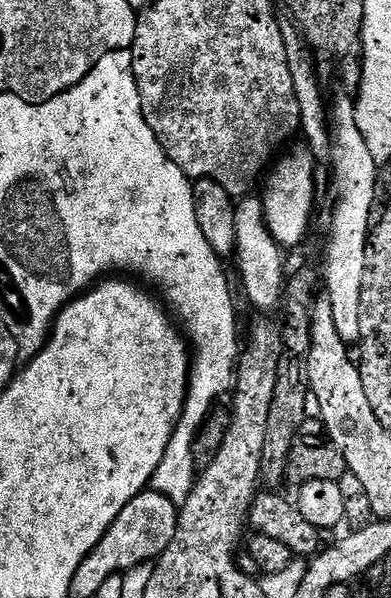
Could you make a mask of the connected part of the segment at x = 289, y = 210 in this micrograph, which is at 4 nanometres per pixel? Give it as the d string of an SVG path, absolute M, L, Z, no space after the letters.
M301 147L295 152L288 153L282 161L279 159L269 169L270 181L266 184L266 196L264 195L266 225L270 236L275 244L286 250L296 247L305 238L306 231L312 228L312 217L316 212L316 195L314 196L314 167L316 164L309 147Z

